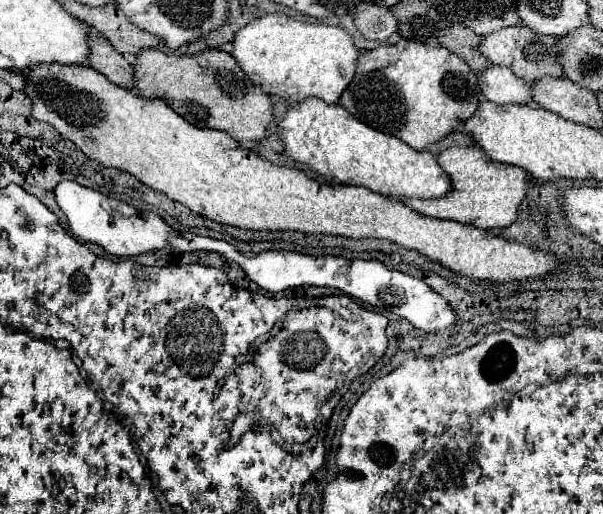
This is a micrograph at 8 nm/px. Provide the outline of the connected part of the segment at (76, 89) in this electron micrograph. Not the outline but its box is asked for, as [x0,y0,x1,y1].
[23,63,559,283]

